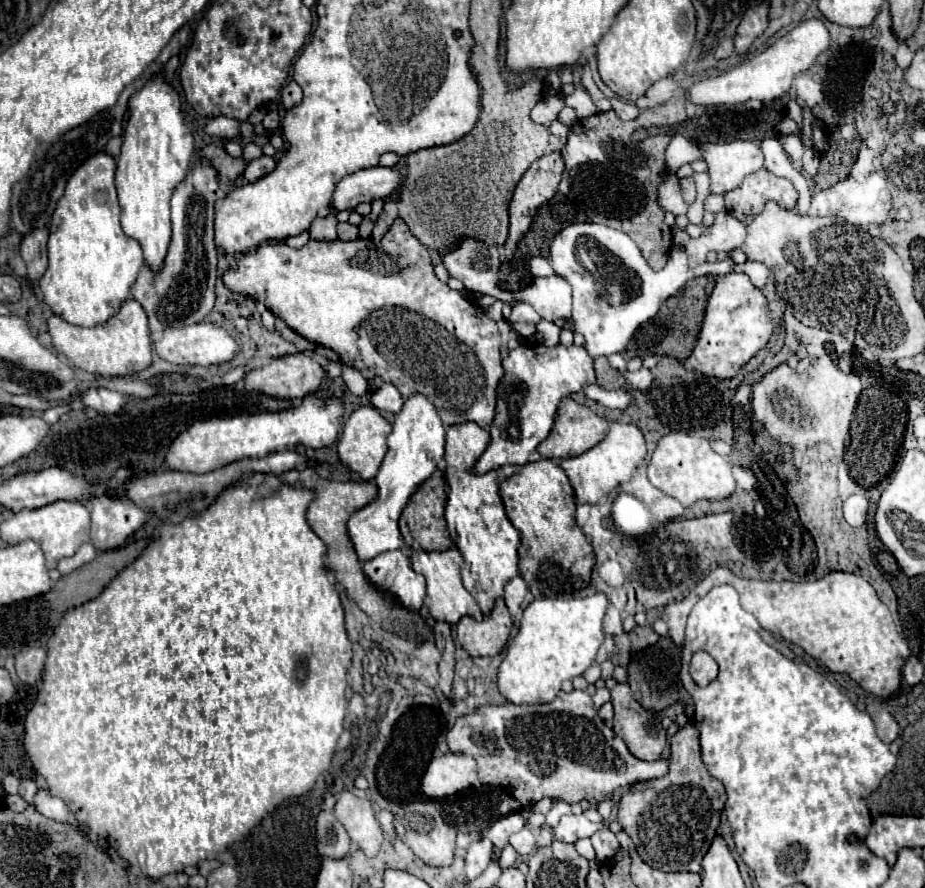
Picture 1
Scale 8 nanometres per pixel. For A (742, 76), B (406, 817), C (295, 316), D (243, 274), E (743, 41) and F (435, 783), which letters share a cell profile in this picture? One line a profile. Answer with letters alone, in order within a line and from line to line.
A
B
C D
E
F

